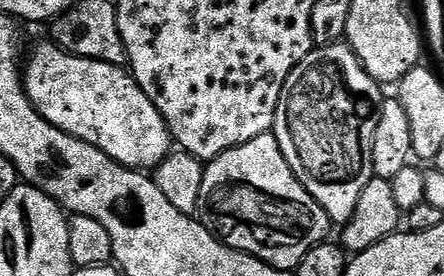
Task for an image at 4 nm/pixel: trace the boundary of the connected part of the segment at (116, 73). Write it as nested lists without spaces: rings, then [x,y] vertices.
[[[44,40],[39,47],[31,54],[31,59],[26,59],[25,73],[23,75],[23,86],[27,89],[29,100],[34,104],[35,111],[37,111],[42,118],[49,120],[51,124],[57,128],[61,128],[65,132],[69,132],[73,136],[77,136],[81,140],[85,140],[89,144],[99,146],[112,158],[115,162],[120,162],[123,166],[132,168],[154,168],[160,166],[161,163],[167,158],[167,155],[172,153],[173,150],[173,137],[172,129],[168,126],[166,119],[163,118],[161,112],[149,100],[149,96],[145,96],[145,92],[135,83],[134,78],[124,67],[114,66],[113,64],[105,64],[98,62],[95,58],[78,58],[72,54],[66,54],[63,49],[50,40]]]

